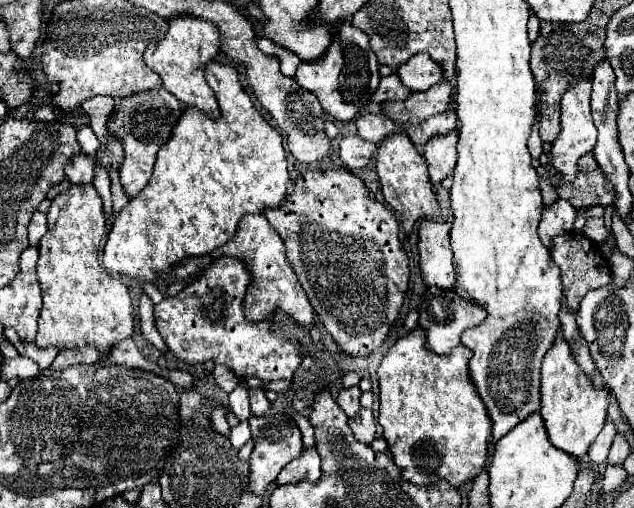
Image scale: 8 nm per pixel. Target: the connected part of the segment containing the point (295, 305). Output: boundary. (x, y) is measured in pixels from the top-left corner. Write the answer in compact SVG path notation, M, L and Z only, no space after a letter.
M244 216L238 232L232 240L228 240L224 246L220 246L218 250L214 250L208 258L198 258L198 260L186 260L184 264L180 264L174 272L174 280L184 280L190 274L198 274L200 270L204 270L208 266L210 258L216 256L236 256L240 258L252 272L254 276L254 284L250 286L248 294L246 294L246 302L244 302L244 312L250 320L264 320L264 316L272 316L276 310L284 310L288 314L292 314L292 318L296 322L300 322L302 326L312 326L314 324L314 310L306 298L306 292L302 290L302 286L298 284L298 278L294 274L294 270L290 268L288 260L286 260L286 250L284 250L284 242L278 236L278 232L270 226L270 222L264 216Z

